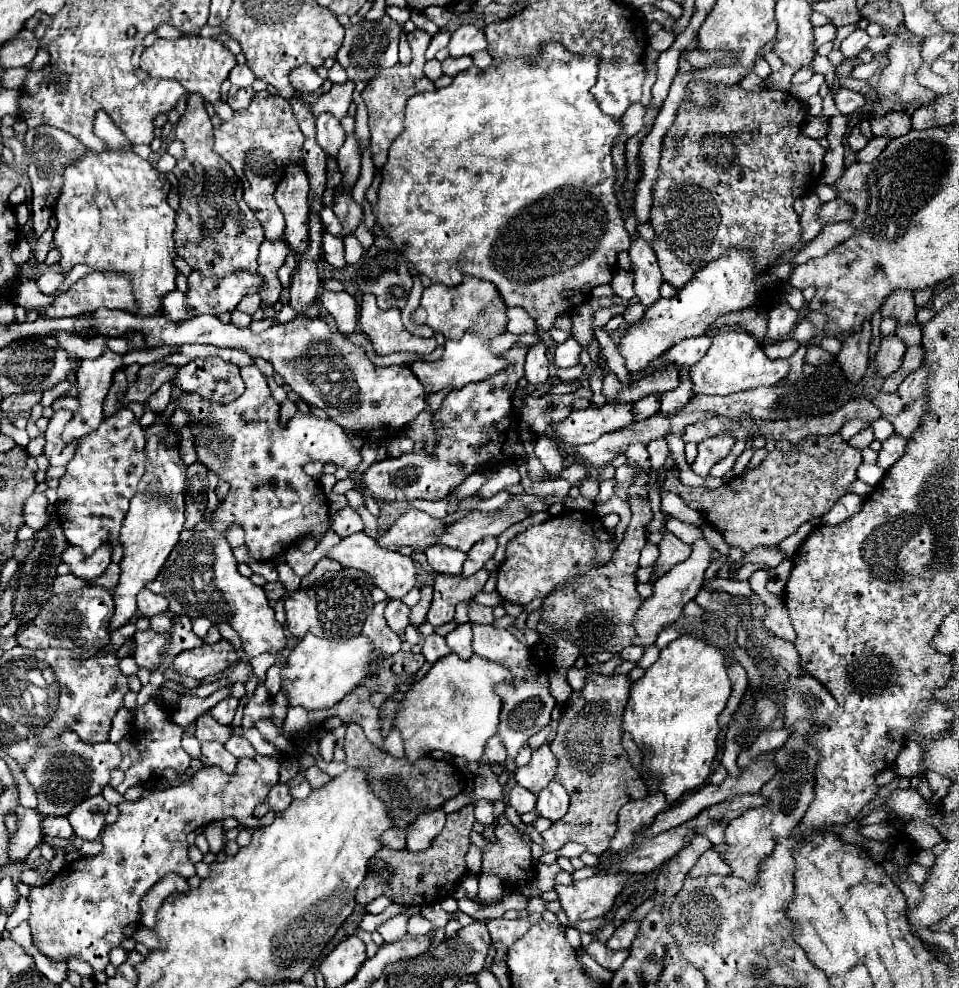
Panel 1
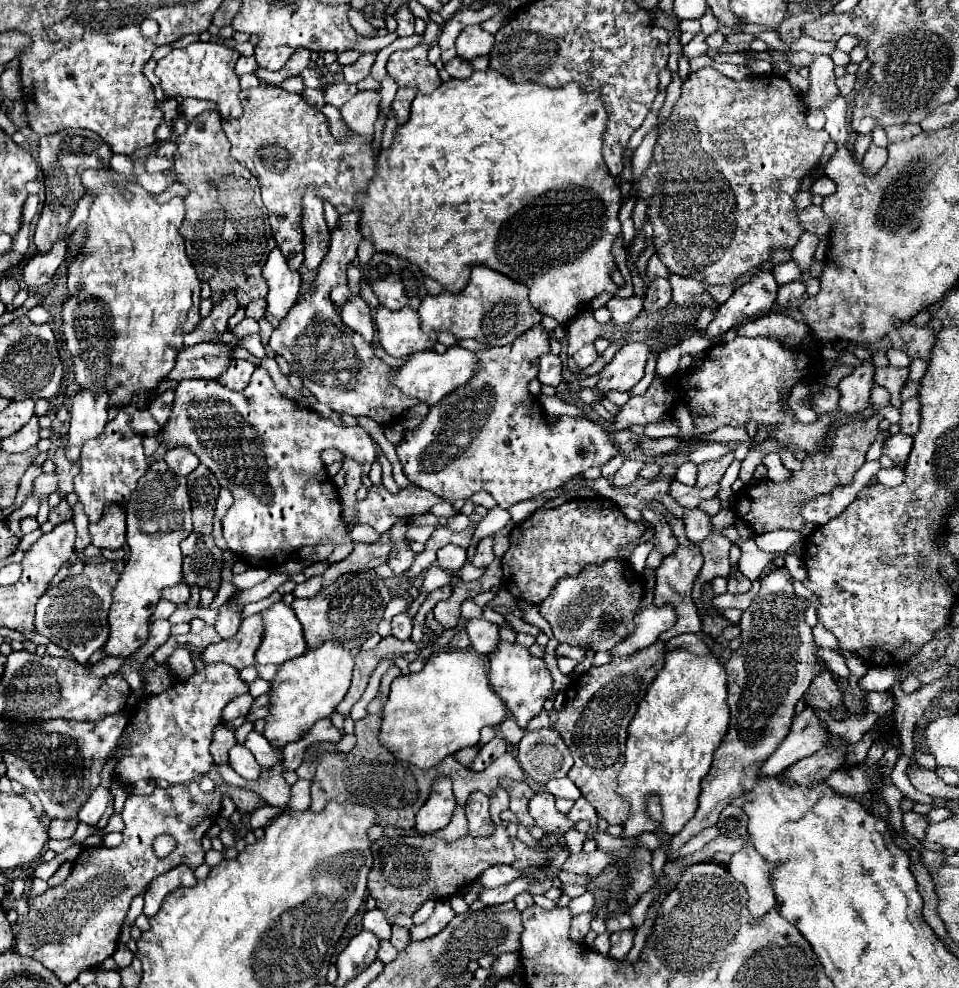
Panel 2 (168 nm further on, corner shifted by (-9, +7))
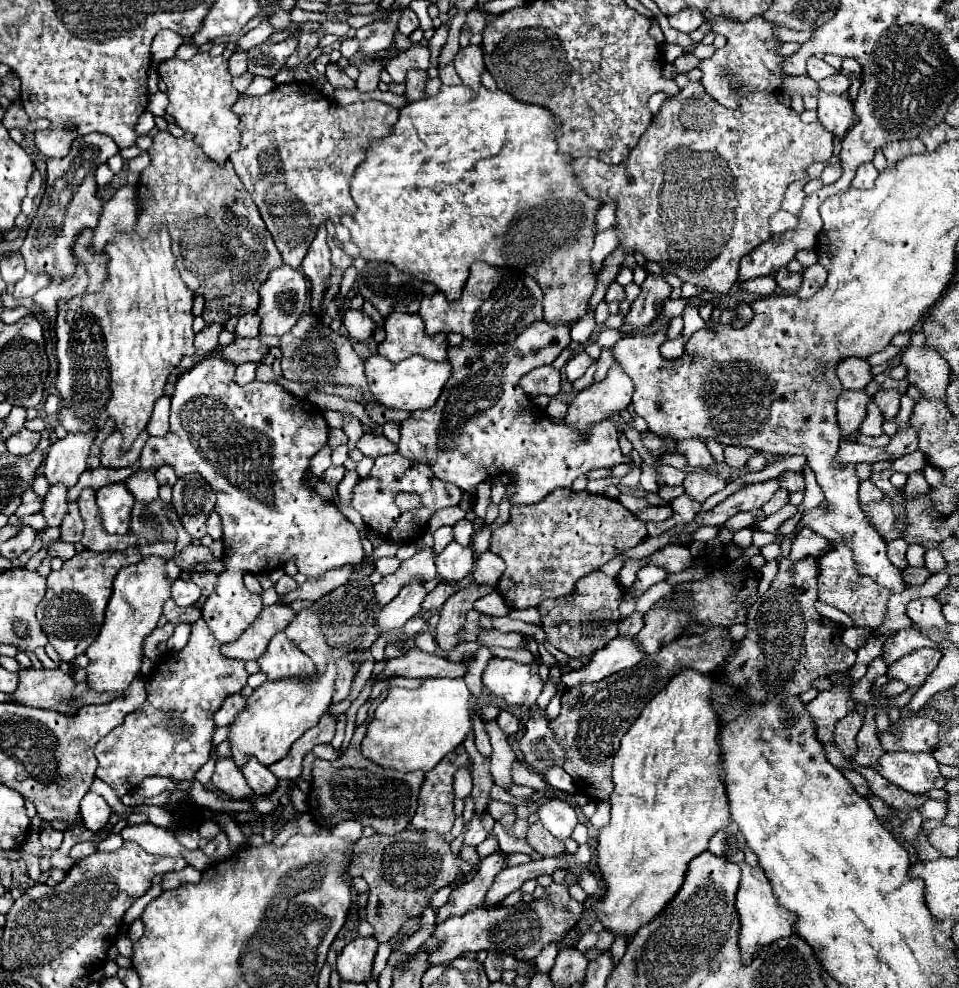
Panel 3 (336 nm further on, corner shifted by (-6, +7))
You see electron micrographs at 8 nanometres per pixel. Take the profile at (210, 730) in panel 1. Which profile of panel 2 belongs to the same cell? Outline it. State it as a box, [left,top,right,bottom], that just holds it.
[210,723,236,765]

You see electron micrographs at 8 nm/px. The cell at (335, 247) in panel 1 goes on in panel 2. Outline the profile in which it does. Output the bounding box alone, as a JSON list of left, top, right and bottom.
[348,265,362,295]

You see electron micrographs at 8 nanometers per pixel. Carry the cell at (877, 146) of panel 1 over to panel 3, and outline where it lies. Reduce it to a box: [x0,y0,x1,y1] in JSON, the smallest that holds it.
[851,163,879,189]

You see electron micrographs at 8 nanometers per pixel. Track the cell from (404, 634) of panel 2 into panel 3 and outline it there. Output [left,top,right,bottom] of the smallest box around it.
[371,635,389,661]

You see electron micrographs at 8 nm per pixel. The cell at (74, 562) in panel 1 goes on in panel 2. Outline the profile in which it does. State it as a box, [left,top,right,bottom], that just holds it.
[90,503,126,549]

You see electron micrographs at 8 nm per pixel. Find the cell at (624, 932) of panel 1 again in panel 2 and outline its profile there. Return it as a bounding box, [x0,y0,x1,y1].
[608,931,634,961]

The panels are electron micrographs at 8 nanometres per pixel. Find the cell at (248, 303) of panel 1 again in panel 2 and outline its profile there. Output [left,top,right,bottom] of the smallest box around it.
[246,299,266,321]

